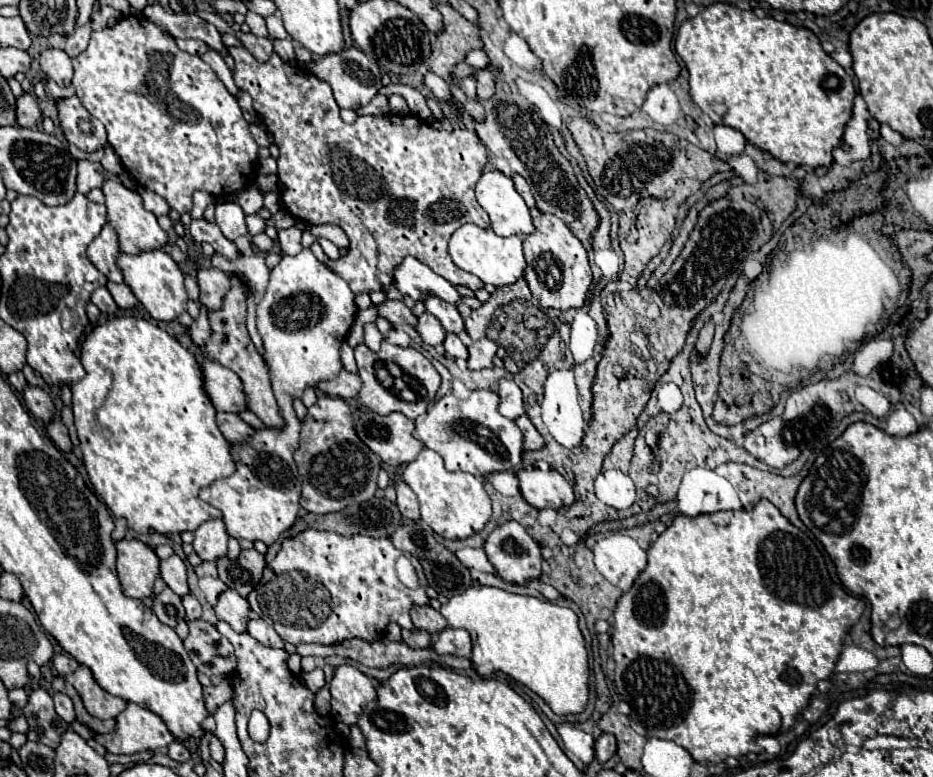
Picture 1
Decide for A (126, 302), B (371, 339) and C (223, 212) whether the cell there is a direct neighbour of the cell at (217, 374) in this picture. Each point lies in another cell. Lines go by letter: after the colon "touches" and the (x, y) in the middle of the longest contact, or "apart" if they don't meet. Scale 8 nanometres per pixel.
A: apart
B: apart
C: apart

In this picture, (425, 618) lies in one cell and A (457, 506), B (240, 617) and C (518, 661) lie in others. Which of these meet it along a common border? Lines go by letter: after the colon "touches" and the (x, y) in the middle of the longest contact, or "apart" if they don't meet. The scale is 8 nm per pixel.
A: apart
B: apart
C: touches (443, 616)

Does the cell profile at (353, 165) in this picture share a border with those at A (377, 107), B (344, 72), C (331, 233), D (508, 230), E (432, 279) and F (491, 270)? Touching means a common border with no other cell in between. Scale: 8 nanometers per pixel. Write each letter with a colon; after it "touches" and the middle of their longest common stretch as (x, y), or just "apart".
A: touches (373, 115)
B: touches (324, 81)
C: touches (337, 226)
D: touches (477, 199)
E: touches (423, 264)
F: touches (451, 257)

